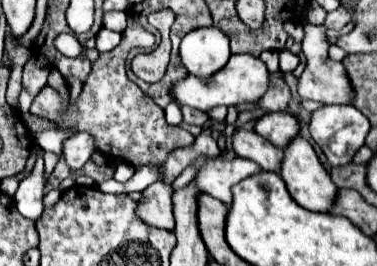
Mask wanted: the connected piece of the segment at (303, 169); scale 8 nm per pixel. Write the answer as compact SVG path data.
M297 135L287 143L287 147L283 149L283 161L281 161L281 167L279 167L279 175L285 181L287 191L293 197L293 201L297 205L301 205L303 209L321 211L321 213L331 209L331 203L335 199L335 193L337 193L337 187L331 183L329 173L323 169L315 149L311 147L311 143L307 139Z

